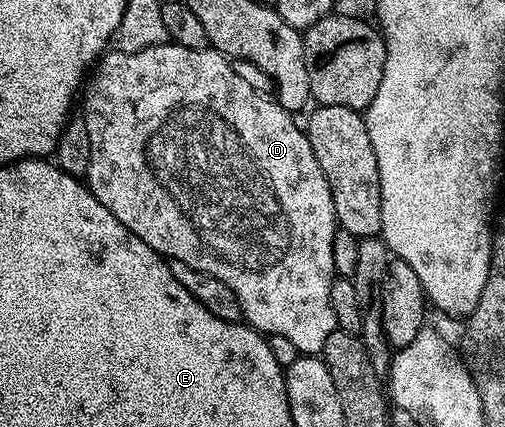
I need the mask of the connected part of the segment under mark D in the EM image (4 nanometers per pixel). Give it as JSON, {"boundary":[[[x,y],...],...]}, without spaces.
{"boundary":[[[167,43],[135,53],[107,52],[97,62],[81,94],[80,116],[88,127],[88,139],[92,142],[92,163],[88,163],[84,181],[90,193],[96,195],[96,199],[100,199],[108,211],[112,211],[114,218],[124,223],[132,235],[144,239],[148,247],[165,255],[170,261],[188,263],[188,267],[216,275],[220,283],[228,283],[228,287],[232,287],[236,293],[245,324],[250,328],[263,335],[284,335],[284,339],[289,339],[297,347],[299,354],[318,355],[328,335],[332,335],[332,331],[338,328],[336,315],[332,311],[332,283],[336,276],[332,243],[336,240],[338,229],[332,191],[328,187],[328,179],[324,179],[324,171],[320,171],[320,163],[316,163],[316,155],[312,151],[312,143],[306,138],[306,130],[296,127],[294,117],[283,105],[269,96],[266,98],[264,94],[257,93],[230,65],[233,65],[231,58],[213,47],[189,49]]]}

